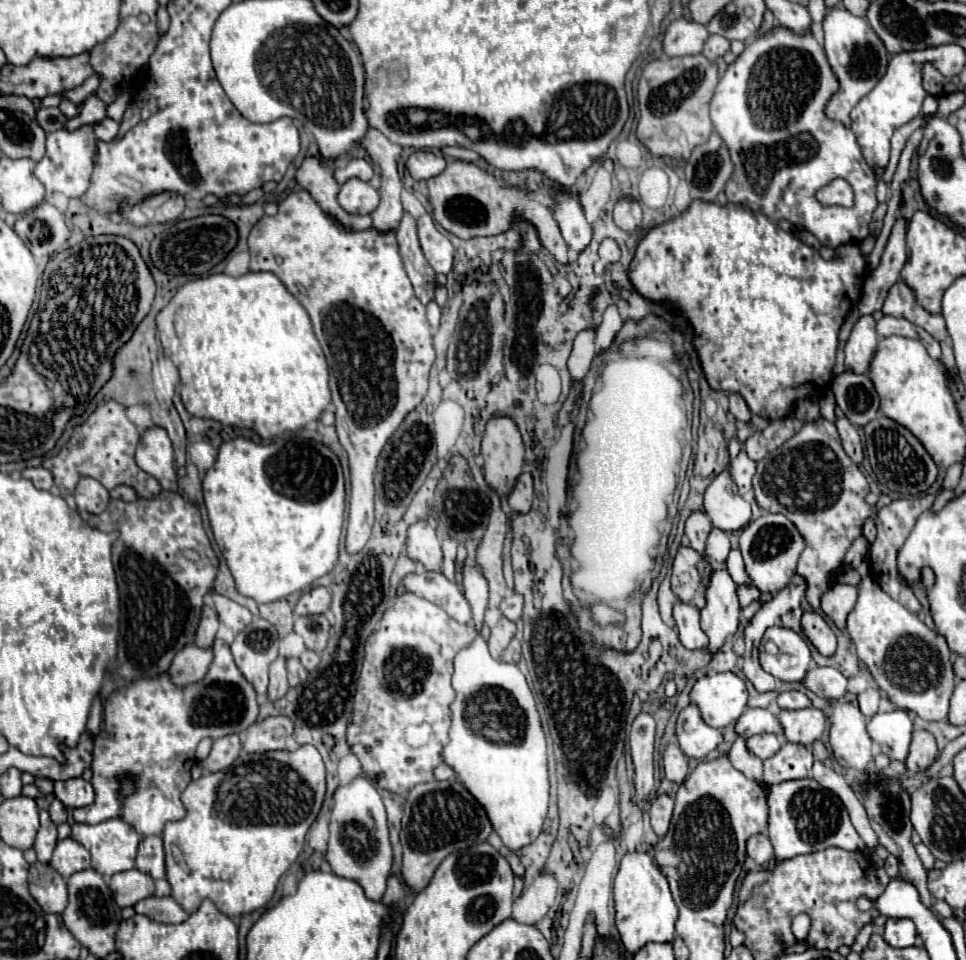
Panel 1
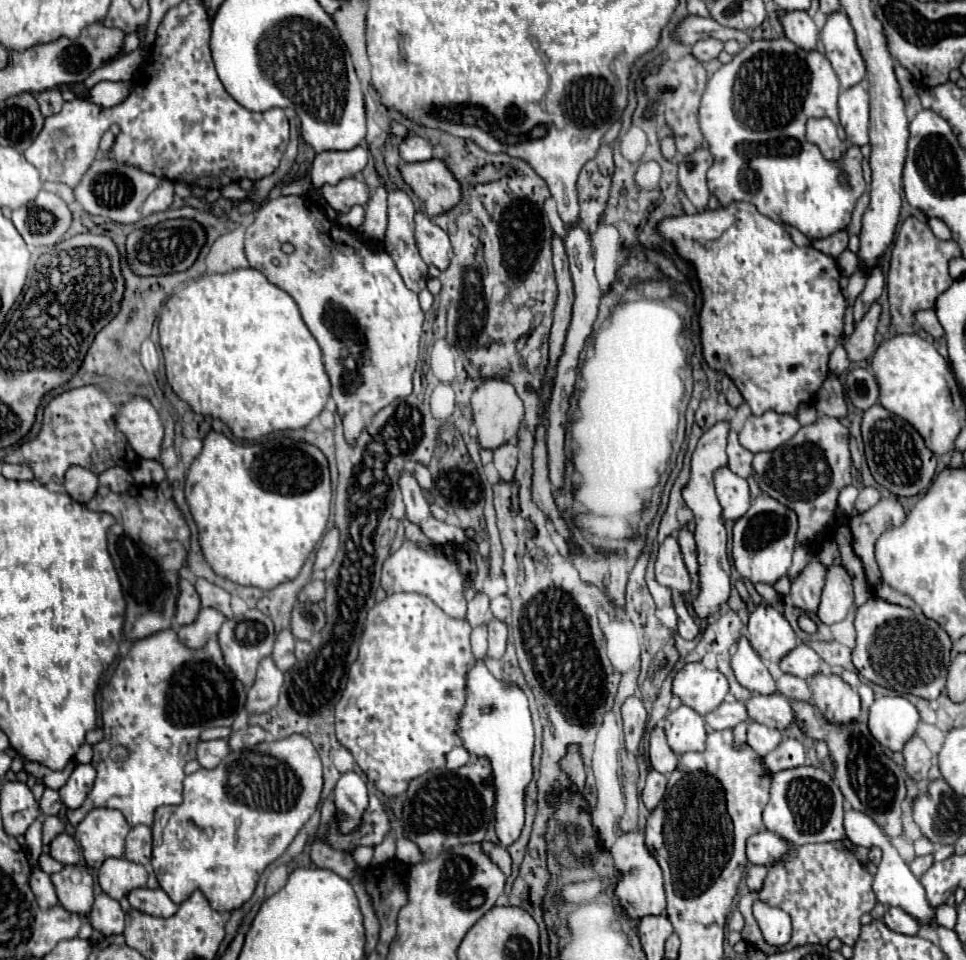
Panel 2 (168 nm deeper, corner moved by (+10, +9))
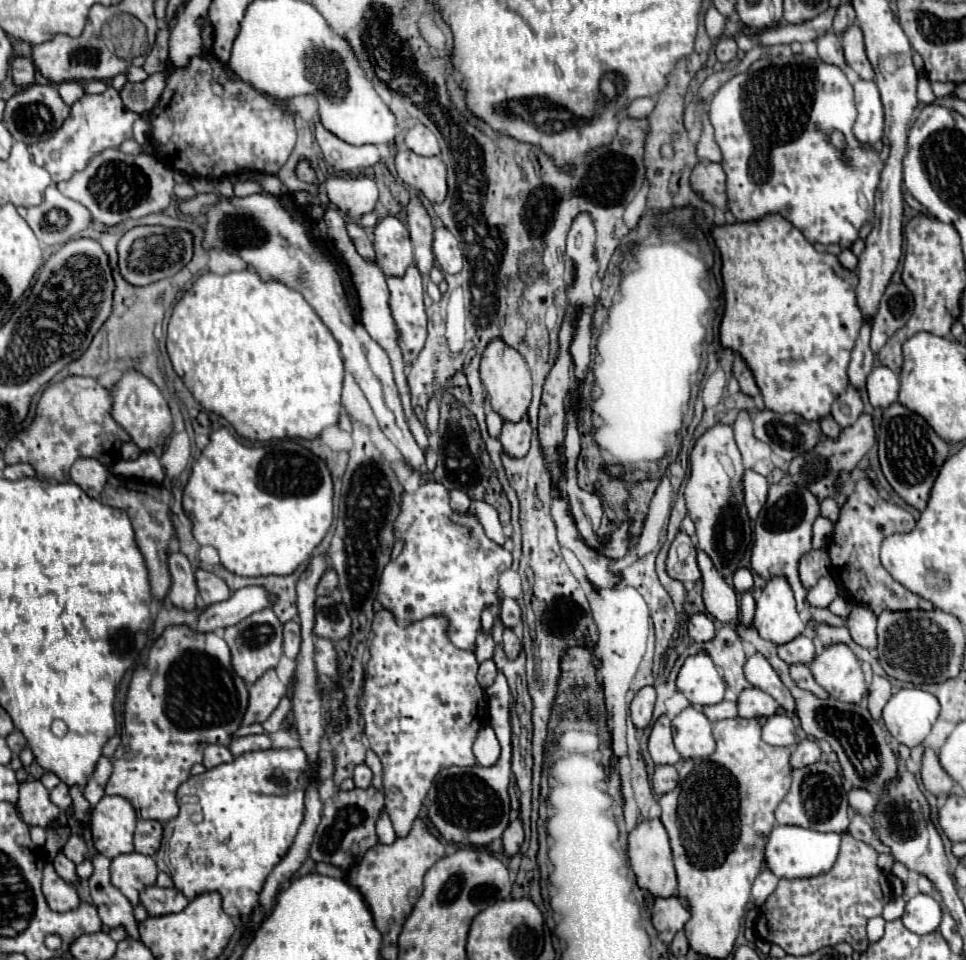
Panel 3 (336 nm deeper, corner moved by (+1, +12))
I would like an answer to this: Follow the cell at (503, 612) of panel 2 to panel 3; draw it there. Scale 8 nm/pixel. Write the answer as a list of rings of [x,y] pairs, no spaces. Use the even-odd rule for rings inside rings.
[[[503,599],[501,601],[501,621],[503,621],[503,625],[505,627],[509,627],[509,629],[513,629],[519,621],[521,621],[521,609],[519,609],[519,605],[517,605],[517,601],[515,599]]]

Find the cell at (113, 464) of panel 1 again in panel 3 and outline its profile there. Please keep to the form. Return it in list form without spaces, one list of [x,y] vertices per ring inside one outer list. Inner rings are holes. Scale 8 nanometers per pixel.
[[[67,377],[49,385],[35,409],[35,419],[19,431],[5,449],[5,463],[29,463],[39,479],[69,481],[69,469],[79,457],[95,457],[107,469],[121,459],[121,445],[129,435],[111,417],[111,393],[93,377]]]

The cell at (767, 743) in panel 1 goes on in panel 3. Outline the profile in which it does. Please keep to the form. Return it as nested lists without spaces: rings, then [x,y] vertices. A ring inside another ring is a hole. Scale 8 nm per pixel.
[[[781,713],[769,717],[769,721],[763,725],[763,741],[769,745],[793,747],[797,743],[793,721]]]

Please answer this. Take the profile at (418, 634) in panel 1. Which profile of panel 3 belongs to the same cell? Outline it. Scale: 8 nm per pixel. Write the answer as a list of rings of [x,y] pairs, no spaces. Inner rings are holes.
[[[381,609],[375,613],[375,619],[373,619],[373,639],[369,643],[369,659],[367,659],[367,665],[365,665],[365,683],[363,683],[363,693],[361,693],[361,701],[359,701],[359,709],[361,709],[361,717],[363,717],[363,723],[365,723],[365,735],[369,739],[369,745],[371,749],[379,755],[381,759],[381,765],[383,765],[383,793],[385,793],[385,807],[387,807],[387,813],[393,821],[393,827],[395,827],[395,833],[399,837],[405,837],[409,831],[411,831],[411,825],[423,805],[423,799],[427,797],[427,791],[435,779],[435,775],[441,771],[441,769],[447,769],[447,767],[471,767],[477,763],[475,755],[473,755],[473,741],[477,737],[477,731],[481,729],[481,725],[485,723],[485,711],[487,711],[487,703],[485,703],[485,693],[481,689],[481,685],[477,683],[477,659],[475,659],[475,653],[473,651],[463,651],[463,649],[457,649],[449,637],[447,637],[447,619],[443,617],[427,617],[427,619],[421,619],[421,621],[415,621],[413,625],[409,627],[399,627],[393,613],[387,611],[387,609]]]

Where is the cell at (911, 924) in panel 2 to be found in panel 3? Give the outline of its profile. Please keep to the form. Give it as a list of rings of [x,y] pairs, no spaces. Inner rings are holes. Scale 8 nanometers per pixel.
[[[919,893],[907,901],[907,907],[903,913],[903,923],[909,931],[913,931],[917,935],[933,933],[941,925],[941,919],[943,919],[941,903],[935,901],[931,895]]]

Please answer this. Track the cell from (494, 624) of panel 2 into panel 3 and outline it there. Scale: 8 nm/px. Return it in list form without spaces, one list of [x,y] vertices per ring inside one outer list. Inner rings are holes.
[[[505,629],[505,633],[503,633],[503,647],[505,647],[505,655],[509,659],[517,659],[517,655],[521,651],[521,641],[513,633],[513,629]]]

